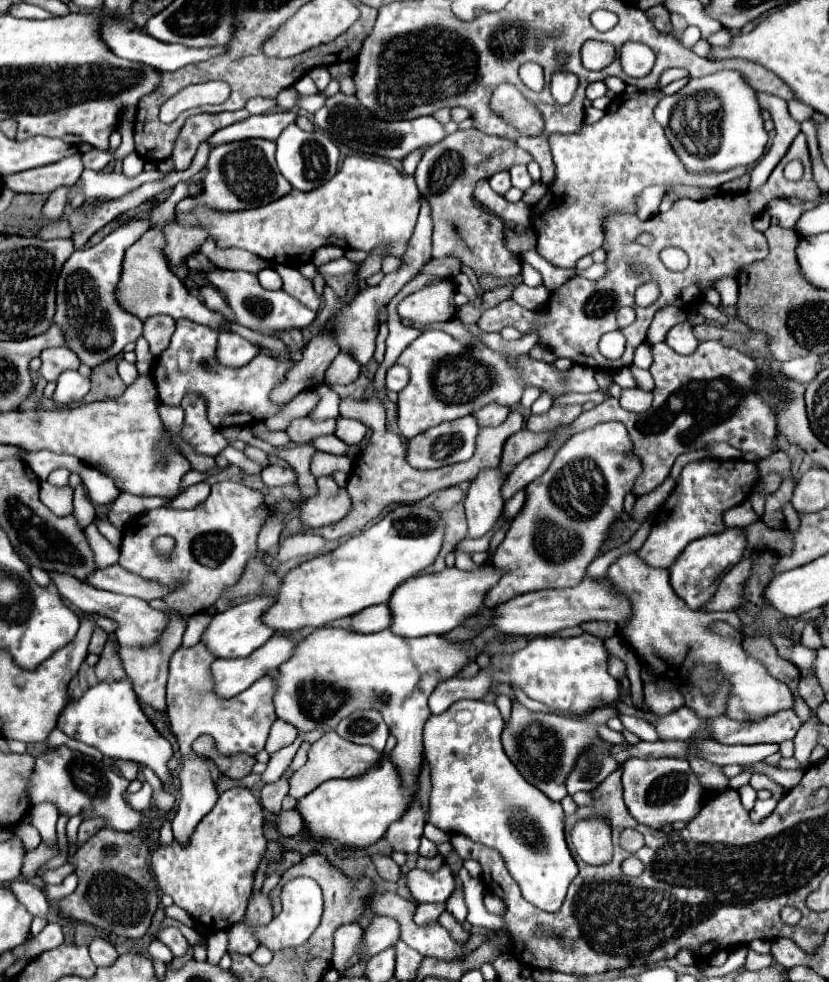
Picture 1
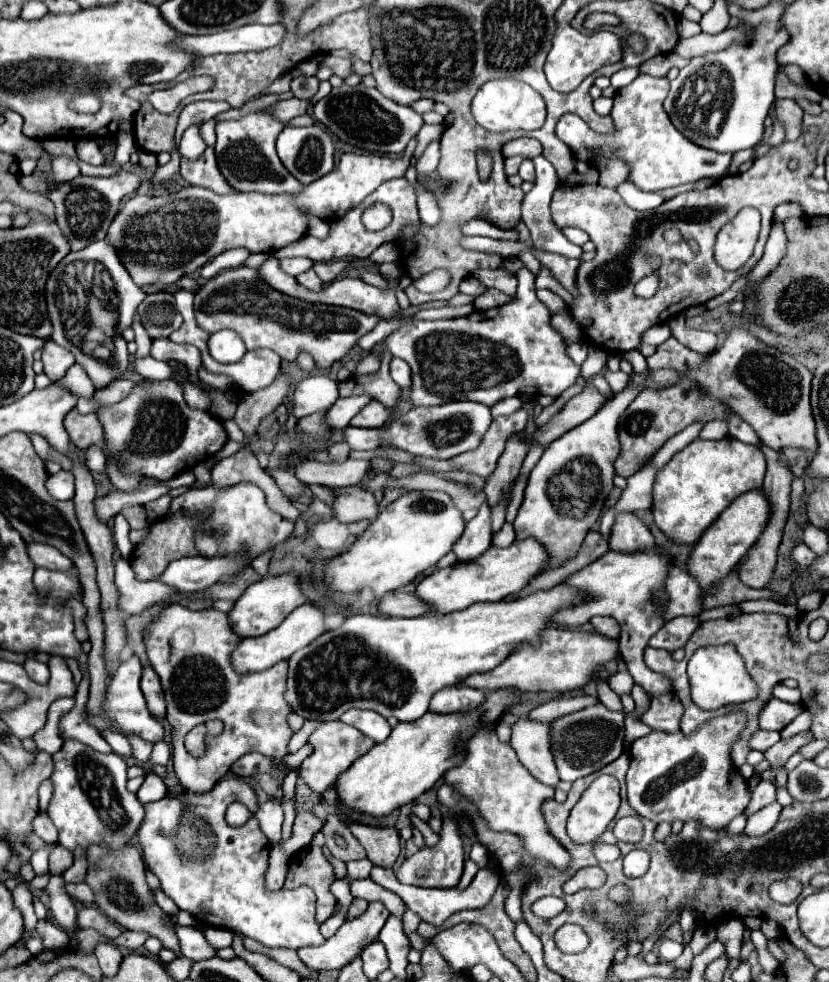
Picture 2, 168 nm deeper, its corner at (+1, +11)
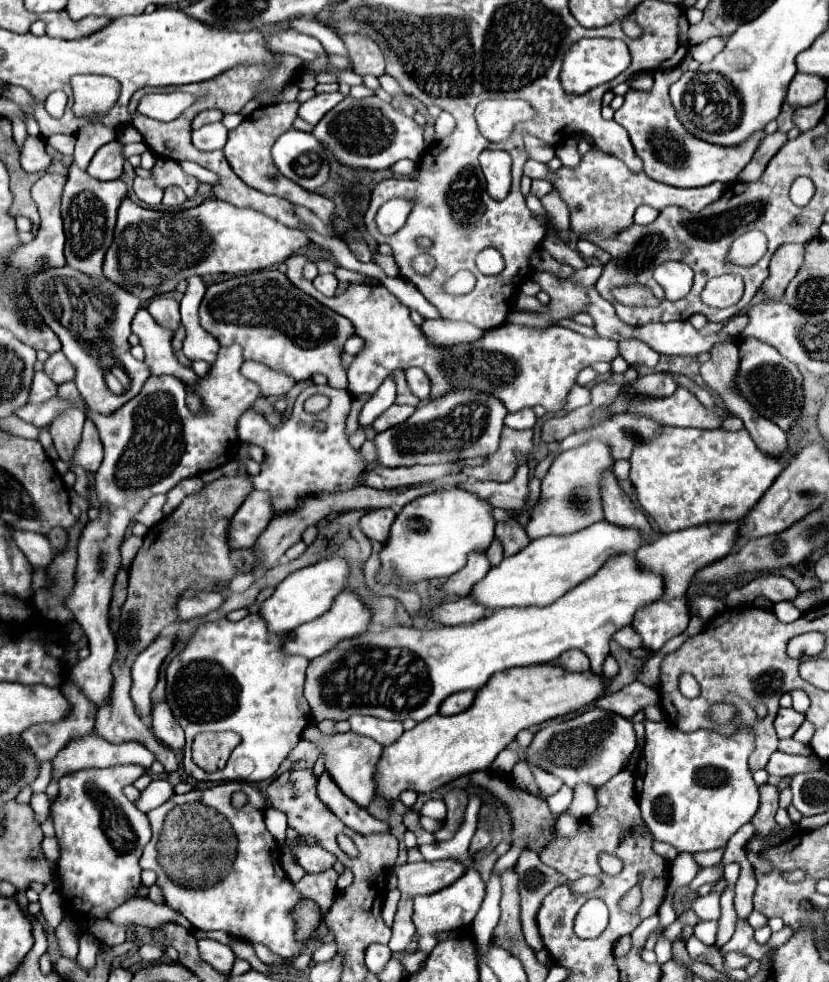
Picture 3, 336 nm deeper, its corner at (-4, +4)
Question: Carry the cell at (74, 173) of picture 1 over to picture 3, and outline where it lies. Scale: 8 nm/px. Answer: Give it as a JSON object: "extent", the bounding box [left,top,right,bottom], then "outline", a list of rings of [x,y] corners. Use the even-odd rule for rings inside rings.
{"extent":[87,139,123,181],"outline":[[[115,139],[97,151],[87,167],[87,173],[99,181],[113,181],[123,173],[123,161],[123,143]]]}

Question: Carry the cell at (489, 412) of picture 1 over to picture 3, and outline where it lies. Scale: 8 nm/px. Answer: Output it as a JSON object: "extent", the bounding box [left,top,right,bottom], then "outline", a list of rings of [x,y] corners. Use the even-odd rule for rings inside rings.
{"extent":[505,409,537,429],"outline":[[[521,409],[517,413],[509,413],[505,419],[505,425],[511,429],[533,429],[537,423],[537,417],[533,409]]]}

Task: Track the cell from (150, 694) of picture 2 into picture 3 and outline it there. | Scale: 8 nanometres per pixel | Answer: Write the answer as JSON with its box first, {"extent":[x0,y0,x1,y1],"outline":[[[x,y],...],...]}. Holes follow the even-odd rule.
{"extent":[153,703,185,749],"outline":[[[157,703],[153,709],[153,733],[159,741],[163,741],[165,747],[183,749],[185,733],[179,727],[179,723],[175,721],[167,703]]]}

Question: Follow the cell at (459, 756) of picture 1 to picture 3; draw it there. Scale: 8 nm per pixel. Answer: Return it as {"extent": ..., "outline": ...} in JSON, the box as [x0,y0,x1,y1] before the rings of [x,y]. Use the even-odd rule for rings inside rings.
{"extent":[439,691,475,715],"outline":[[[475,691],[455,693],[455,695],[447,697],[447,699],[441,703],[439,713],[441,713],[441,715],[457,715],[457,713],[469,709],[471,703],[473,703],[473,699],[475,699]]]}

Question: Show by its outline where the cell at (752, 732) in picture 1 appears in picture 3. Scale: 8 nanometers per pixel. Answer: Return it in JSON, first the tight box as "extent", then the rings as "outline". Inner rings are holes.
{"extent":[775,709,805,739],"outline":[[[779,709],[777,719],[775,719],[775,731],[777,731],[779,739],[793,737],[803,721],[805,721],[803,713],[797,713],[795,709]]]}

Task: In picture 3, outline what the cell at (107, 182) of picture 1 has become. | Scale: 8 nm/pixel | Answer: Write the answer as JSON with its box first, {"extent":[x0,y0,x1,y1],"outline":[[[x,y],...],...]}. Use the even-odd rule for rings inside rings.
{"extent":[191,123,227,151],"outline":[[[213,123],[205,125],[197,131],[192,131],[191,140],[193,145],[201,151],[213,151],[213,149],[223,149],[227,141],[227,129],[223,123]]]}

